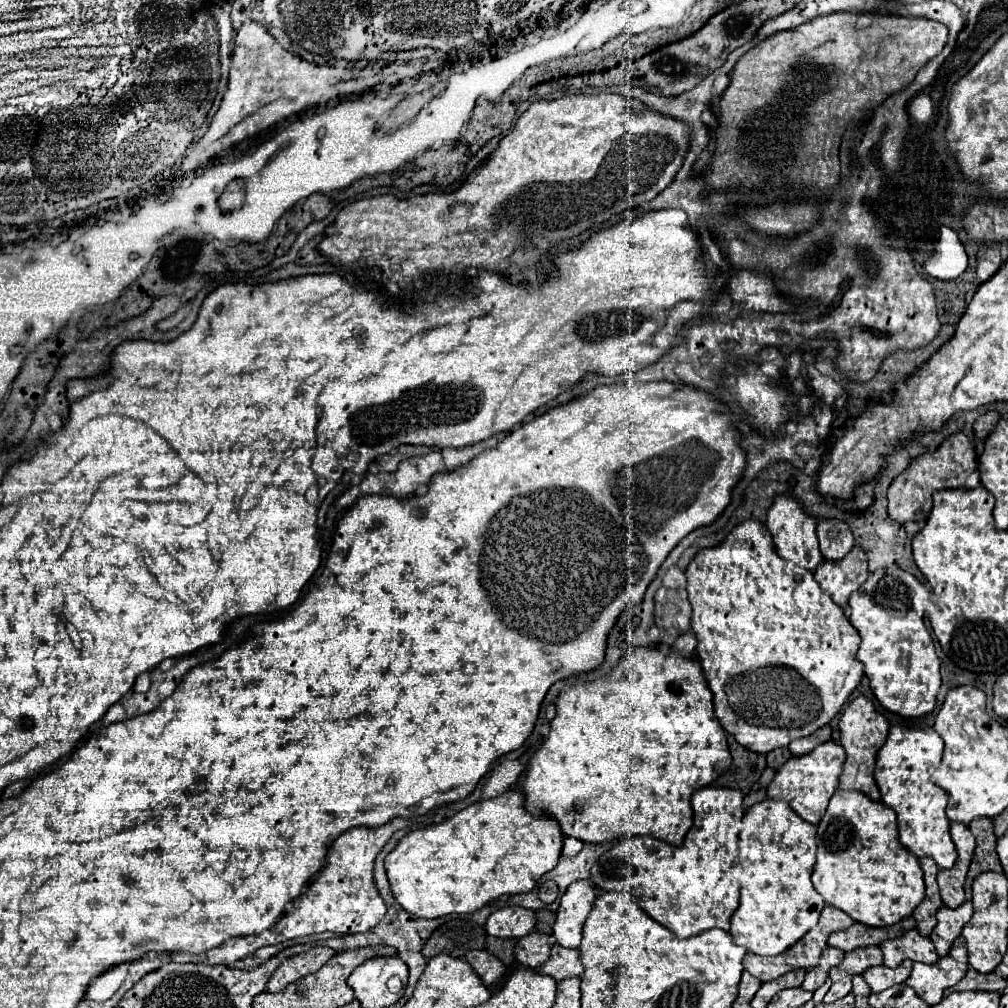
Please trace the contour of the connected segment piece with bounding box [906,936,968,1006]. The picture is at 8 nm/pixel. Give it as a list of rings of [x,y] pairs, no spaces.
[[[958,936],[950,948],[950,952],[938,958],[936,964],[914,962],[912,974],[906,980],[910,988],[928,1004],[934,1006],[942,1000],[944,990],[958,984],[968,970],[968,950],[962,936]]]

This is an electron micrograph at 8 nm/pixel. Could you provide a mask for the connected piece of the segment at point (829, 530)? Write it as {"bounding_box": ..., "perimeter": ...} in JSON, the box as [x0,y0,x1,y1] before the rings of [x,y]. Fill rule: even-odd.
{"bounding_box":[816,518,854,560],"perimeter":[[[824,518],[818,522],[816,536],[820,542],[820,552],[828,560],[844,558],[854,546],[854,536],[850,526],[838,518]]]}

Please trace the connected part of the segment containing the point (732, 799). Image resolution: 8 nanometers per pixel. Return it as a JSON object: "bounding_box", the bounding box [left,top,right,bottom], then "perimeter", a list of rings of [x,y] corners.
{"bounding_box":[590,786,742,938],"perimeter":[[[706,786],[696,790],[691,796],[693,825],[684,838],[682,846],[670,846],[668,842],[658,842],[652,836],[632,836],[618,842],[614,848],[602,854],[590,870],[590,880],[600,890],[626,890],[638,898],[640,908],[660,922],[664,928],[672,930],[678,938],[698,936],[710,928],[730,930],[730,918],[738,908],[740,896],[740,862],[738,862],[738,832],[742,824],[742,792],[730,788]]]}

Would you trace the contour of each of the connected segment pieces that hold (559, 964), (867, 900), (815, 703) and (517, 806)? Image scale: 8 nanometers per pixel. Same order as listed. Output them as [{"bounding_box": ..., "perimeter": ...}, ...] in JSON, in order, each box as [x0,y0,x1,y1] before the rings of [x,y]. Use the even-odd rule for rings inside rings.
[{"bounding_box":[538,944,584,980],"perimeter":[[[554,944],[550,958],[544,962],[544,966],[538,968],[538,972],[550,974],[556,980],[564,980],[564,978],[570,978],[570,976],[580,978],[584,974],[584,966],[580,964],[578,950]]]},{"bounding_box":[812,790,924,926],"perimeter":[[[836,790],[830,804],[818,824],[816,832],[816,864],[812,874],[812,884],[826,904],[844,910],[854,922],[866,926],[892,926],[902,918],[910,916],[914,908],[924,898],[924,880],[918,858],[906,850],[898,840],[898,820],[894,810],[882,802],[866,798],[866,794],[856,790]]]},{"bounding_box":[686,520,864,754],"perimeter":[[[744,520],[738,526],[734,526],[734,530],[728,534],[728,538],[720,546],[700,550],[686,568],[688,602],[692,604],[692,622],[690,622],[690,626],[692,626],[694,634],[698,636],[696,656],[700,660],[702,670],[704,670],[708,686],[710,686],[710,690],[714,694],[714,712],[716,712],[722,728],[728,734],[732,734],[744,748],[748,748],[752,752],[760,752],[760,754],[766,754],[766,752],[770,752],[774,748],[788,746],[792,740],[802,738],[802,736],[810,736],[818,728],[826,726],[842,710],[846,698],[852,694],[852,690],[858,686],[858,682],[864,676],[864,664],[856,658],[856,652],[858,652],[858,646],[860,646],[860,634],[854,630],[850,620],[844,616],[844,610],[818,586],[818,582],[814,580],[810,570],[794,568],[790,572],[784,572],[782,570],[784,564],[786,564],[786,560],[782,560],[776,554],[774,542],[772,542],[772,536],[770,536],[768,528],[758,520]]]},{"bounding_box":[384,788,562,918],"perimeter":[[[510,788],[504,794],[480,800],[446,818],[442,824],[408,832],[386,856],[384,866],[398,904],[416,918],[440,918],[446,914],[470,914],[502,894],[530,892],[534,884],[550,872],[562,852],[562,828],[548,814],[530,814],[524,808],[524,794]]]}]

